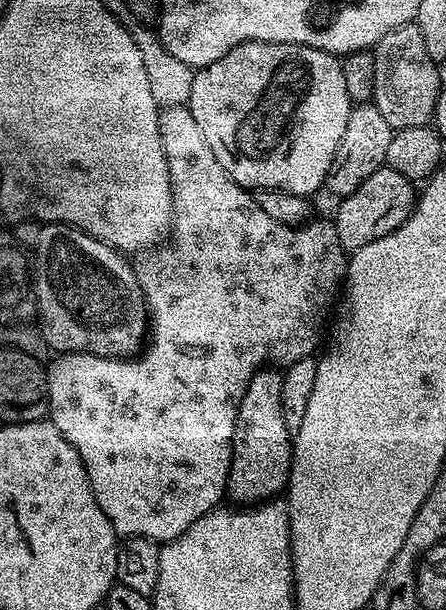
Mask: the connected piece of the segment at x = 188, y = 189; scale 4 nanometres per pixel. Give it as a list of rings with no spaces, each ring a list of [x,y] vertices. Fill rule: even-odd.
[[[164,103],[157,106],[154,114],[158,131],[158,144],[161,147],[163,161],[168,166],[172,199],[174,200],[174,220],[168,234],[168,240],[149,250],[146,257],[146,277],[141,278],[142,292],[146,294],[148,306],[148,344],[137,355],[123,359],[120,357],[101,357],[95,353],[58,353],[51,365],[45,366],[48,379],[48,395],[50,407],[49,420],[76,447],[80,459],[86,468],[92,491],[96,495],[96,503],[100,503],[100,511],[108,515],[112,527],[123,538],[146,537],[149,541],[165,543],[184,535],[196,519],[219,508],[226,492],[226,480],[230,470],[230,460],[234,450],[234,432],[238,422],[238,408],[244,399],[244,391],[248,391],[248,383],[259,369],[273,363],[278,367],[287,367],[294,361],[311,356],[322,337],[322,324],[330,313],[330,304],[334,296],[339,296],[344,285],[348,251],[340,243],[340,235],[336,235],[333,220],[317,221],[311,219],[305,225],[285,225],[276,223],[276,219],[266,214],[256,203],[254,193],[236,183],[216,163],[200,127],[196,127],[196,119],[192,119],[192,111],[187,103]]]

